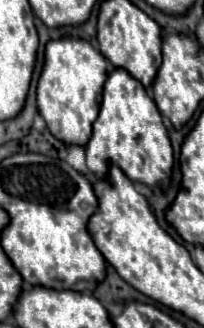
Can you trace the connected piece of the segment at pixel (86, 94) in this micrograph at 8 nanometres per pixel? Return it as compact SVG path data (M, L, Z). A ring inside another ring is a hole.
M58 38L48 40L44 48L44 66L36 86L36 100L48 130L66 144L88 142L92 122L100 110L102 86L108 74L108 60L86 40Z

